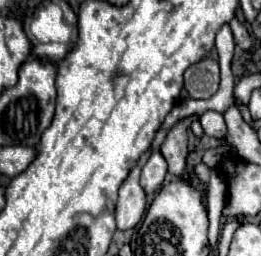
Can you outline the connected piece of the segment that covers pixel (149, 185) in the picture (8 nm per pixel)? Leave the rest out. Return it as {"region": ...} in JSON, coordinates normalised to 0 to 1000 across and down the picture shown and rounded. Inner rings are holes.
{"region":[[[586,598],[540,668],[540,730],[556,738],[556,754],[586,762],[617,730],[632,684],[640,684],[640,637],[632,637],[625,605]]]}

